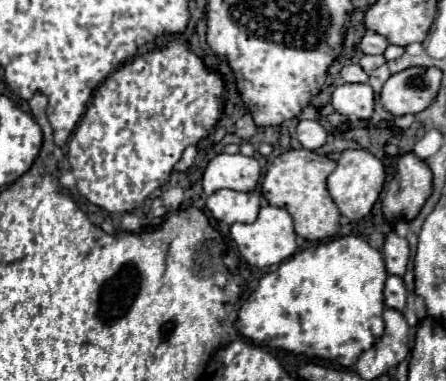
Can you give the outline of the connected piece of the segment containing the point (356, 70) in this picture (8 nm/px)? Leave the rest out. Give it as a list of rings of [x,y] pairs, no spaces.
[[[346,65],[340,71],[340,77],[346,83],[368,83],[368,73],[360,65]]]

